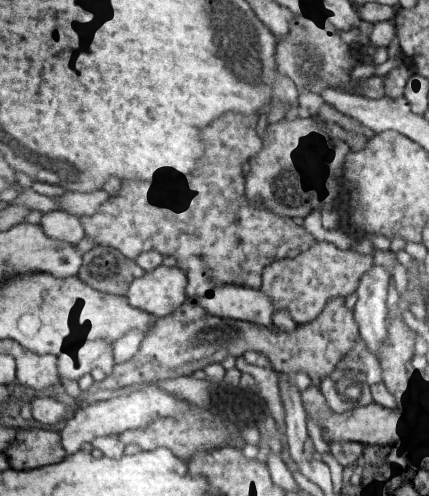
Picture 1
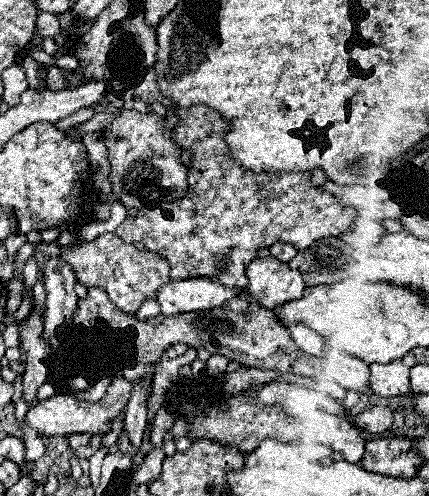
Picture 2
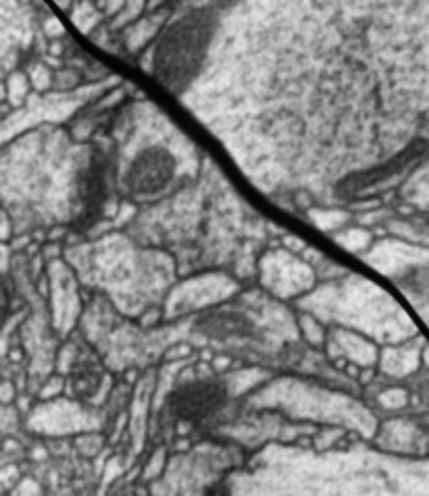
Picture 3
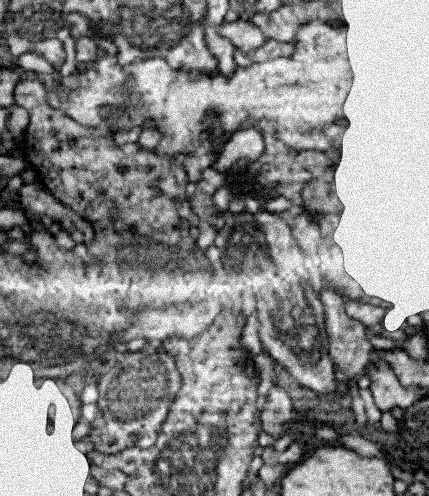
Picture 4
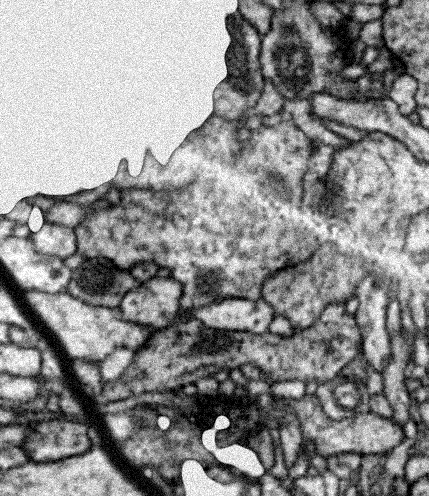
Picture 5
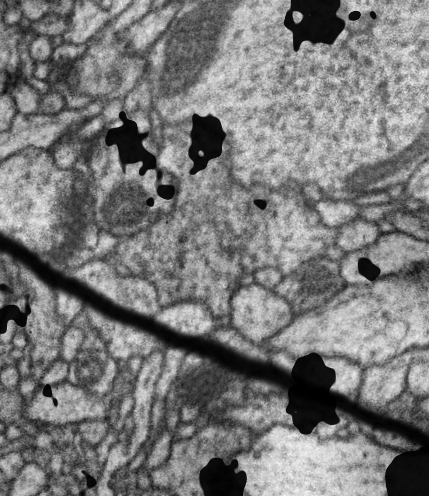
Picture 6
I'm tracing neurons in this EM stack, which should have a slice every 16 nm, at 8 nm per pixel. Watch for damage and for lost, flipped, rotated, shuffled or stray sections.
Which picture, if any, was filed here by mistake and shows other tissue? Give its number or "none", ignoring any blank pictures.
4

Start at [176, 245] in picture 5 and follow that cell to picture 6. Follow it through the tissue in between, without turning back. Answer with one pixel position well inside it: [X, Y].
[214, 235]

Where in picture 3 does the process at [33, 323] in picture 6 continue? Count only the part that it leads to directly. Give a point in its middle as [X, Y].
[37, 342]

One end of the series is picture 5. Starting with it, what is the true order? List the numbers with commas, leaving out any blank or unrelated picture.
5, 2, 1, 3, 6

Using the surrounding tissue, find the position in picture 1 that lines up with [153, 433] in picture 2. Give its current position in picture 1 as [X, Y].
[278, 442]

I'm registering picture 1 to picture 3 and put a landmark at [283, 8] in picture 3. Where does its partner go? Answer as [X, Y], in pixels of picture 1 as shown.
[137, 0]

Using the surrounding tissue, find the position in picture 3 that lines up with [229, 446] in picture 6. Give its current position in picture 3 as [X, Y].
[223, 462]

